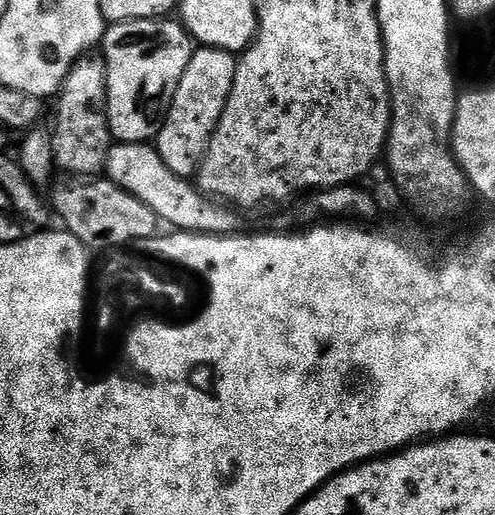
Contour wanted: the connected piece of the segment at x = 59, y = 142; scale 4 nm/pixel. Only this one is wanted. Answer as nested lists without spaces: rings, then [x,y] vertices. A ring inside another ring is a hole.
[[[88,53],[78,59],[63,82],[63,90],[59,92],[57,102],[55,127],[51,131],[56,168],[60,172],[79,175],[71,177],[98,176],[106,168],[107,154],[113,146],[107,120],[107,66],[102,54]]]

